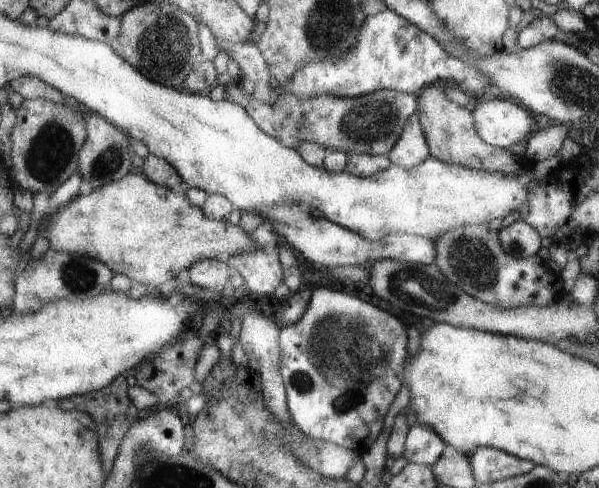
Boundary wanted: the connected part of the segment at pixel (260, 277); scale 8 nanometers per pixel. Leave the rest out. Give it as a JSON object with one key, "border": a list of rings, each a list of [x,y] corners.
{"border":[[[263,222],[247,235],[255,247],[229,255],[226,264],[233,273],[243,277],[246,290],[259,295],[271,294],[284,279],[277,258],[281,242]]]}

